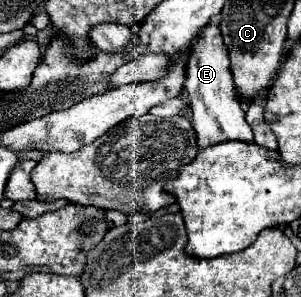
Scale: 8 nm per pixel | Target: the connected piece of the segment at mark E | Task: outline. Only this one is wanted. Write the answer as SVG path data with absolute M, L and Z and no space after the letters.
M208 23L190 45L190 51L192 53L188 55L188 63L186 63L184 91L188 93L192 107L192 125L196 129L198 147L204 149L208 145L216 145L222 141L252 143L252 129L244 121L244 111L238 101L230 73L228 47L222 39L220 27L216 23Z

